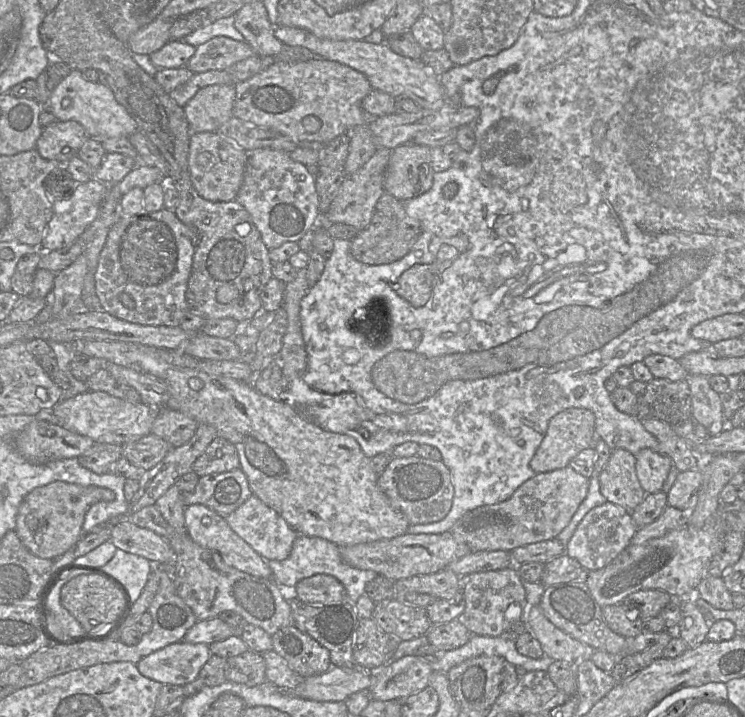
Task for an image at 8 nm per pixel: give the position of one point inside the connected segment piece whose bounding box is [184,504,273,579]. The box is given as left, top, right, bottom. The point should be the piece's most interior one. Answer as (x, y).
(207, 528)

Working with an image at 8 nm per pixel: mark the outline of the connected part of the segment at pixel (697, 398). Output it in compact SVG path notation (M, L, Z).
M689 375L688 385L691 392L692 402L692 419L696 425L701 425L710 436L716 436L726 428L726 420L724 417L721 395L715 392L709 382L709 376Z

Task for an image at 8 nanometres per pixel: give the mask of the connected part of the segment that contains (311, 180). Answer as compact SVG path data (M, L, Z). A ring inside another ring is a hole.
M257 148L246 151L246 166L242 186L235 199L250 213L261 233L262 240L270 250L285 242L299 242L320 220L319 197L316 191L315 176L306 165L294 161L289 153L270 148Z

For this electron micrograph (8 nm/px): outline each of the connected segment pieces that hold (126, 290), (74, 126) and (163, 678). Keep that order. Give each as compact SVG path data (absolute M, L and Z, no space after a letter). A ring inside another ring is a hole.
M174 210L120 215L110 228L95 273L95 293L101 309L119 319L146 326L179 327L189 312L186 290L191 274L193 255L198 243L196 232L179 220Z
M56 120L42 129L35 149L46 160L65 165L89 138L84 127L74 121Z
M181 640L142 658L136 666L143 676L163 685L184 686L199 677L210 655L209 645Z

